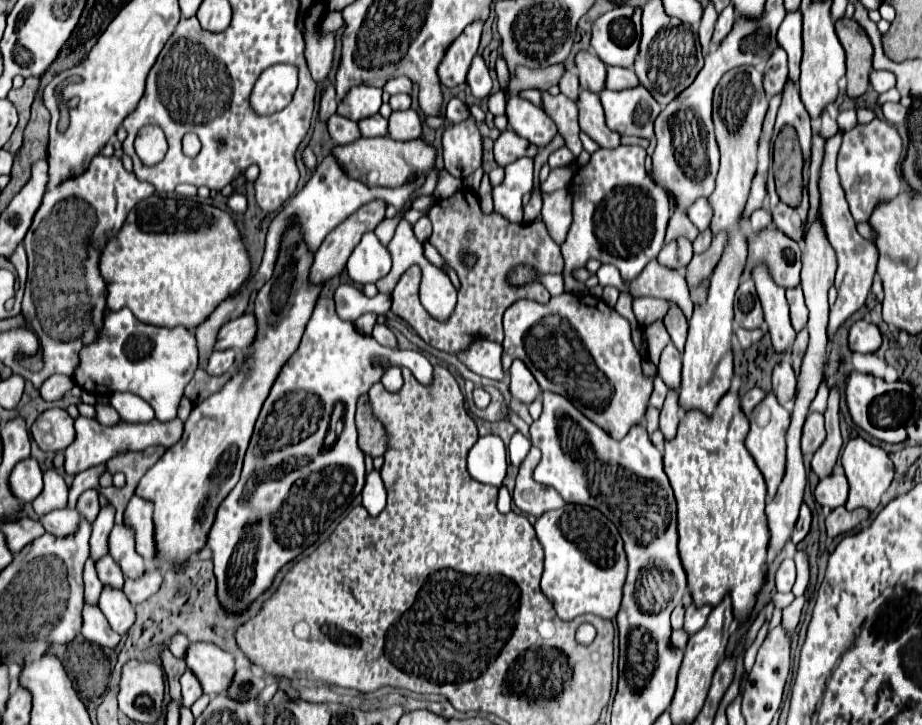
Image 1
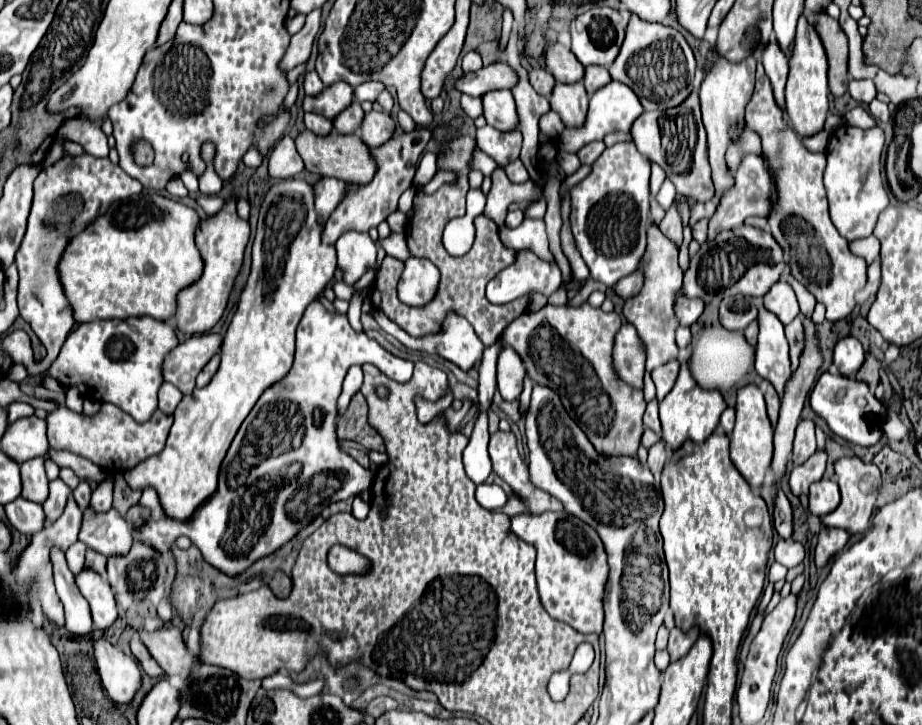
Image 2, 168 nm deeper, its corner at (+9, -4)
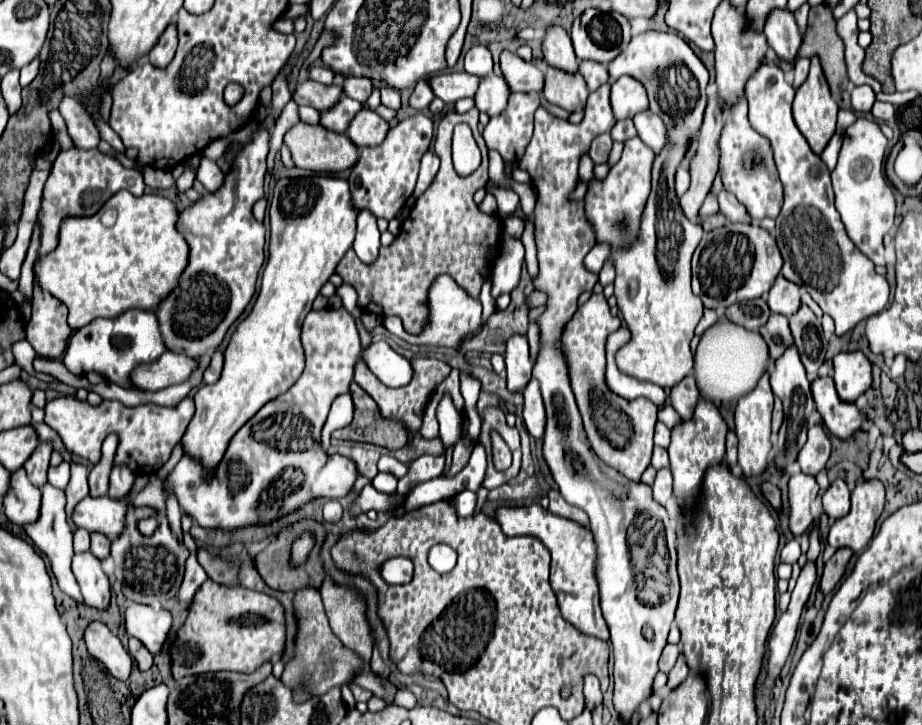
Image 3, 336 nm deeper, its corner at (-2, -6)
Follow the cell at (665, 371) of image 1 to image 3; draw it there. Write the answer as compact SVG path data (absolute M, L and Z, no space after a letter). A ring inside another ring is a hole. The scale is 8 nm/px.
M690 373L686 379L682 379L672 391L670 391L670 403L672 407L678 411L678 415L686 421L692 417L694 413L694 407L698 403L698 397L700 397L700 391L696 387L696 381L694 381L694 375Z

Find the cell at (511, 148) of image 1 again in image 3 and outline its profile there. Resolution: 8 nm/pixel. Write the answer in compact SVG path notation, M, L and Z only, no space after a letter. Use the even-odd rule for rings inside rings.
M510 93L510 103L502 115L490 117L484 127L484 141L488 149L496 149L504 161L518 161L532 139L534 111L540 105L540 95Z

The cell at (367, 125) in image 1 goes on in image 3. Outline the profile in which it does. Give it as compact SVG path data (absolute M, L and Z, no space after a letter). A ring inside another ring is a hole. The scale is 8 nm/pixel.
M340 97L340 101L332 107L320 113L320 125L326 127L328 131L336 133L346 133L346 127L350 119L362 109L362 103L350 99L350 97Z

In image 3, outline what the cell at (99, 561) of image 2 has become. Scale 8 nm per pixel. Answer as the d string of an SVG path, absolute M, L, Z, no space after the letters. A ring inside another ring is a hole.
M98 531L96 533L90 533L90 539L92 539L90 551L98 559L106 559L110 555L110 539L106 539L106 535L98 535Z

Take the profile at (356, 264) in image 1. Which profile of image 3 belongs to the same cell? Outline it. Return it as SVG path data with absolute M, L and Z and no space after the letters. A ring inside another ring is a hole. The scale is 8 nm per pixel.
M362 209L358 213L354 251L360 261L372 263L378 257L378 249L380 249L380 231L376 227L376 217L370 215L370 211Z

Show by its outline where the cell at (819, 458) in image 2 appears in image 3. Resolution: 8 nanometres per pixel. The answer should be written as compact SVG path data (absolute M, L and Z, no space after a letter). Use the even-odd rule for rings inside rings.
M794 473L788 483L788 529L800 537L812 523L810 503L816 499L818 483L810 475Z

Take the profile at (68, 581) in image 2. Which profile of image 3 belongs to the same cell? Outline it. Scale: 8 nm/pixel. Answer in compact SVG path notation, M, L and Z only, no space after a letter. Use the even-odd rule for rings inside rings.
M50 485L42 487L42 507L40 507L40 517L36 519L36 523L28 523L24 527L26 535L34 541L34 545L50 559L50 565L52 565L52 573L60 585L60 589L70 595L74 601L82 603L82 595L80 595L80 587L70 571L70 559L74 555L72 551L72 529L66 521L66 511L64 511L64 505L66 505L66 495L62 489L54 489Z

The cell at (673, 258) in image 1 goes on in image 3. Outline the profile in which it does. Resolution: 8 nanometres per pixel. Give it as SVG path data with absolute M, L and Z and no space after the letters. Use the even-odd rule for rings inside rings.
M710 95L698 135L698 147L694 159L690 159L690 189L680 199L684 215L690 221L698 217L698 209L704 203L718 173L718 139L722 127L722 103L718 103L716 95Z

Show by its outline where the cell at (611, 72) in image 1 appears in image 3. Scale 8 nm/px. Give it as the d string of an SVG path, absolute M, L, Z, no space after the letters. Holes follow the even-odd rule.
M580 61L578 63L578 73L584 77L586 85L590 91L596 91L602 83L608 81L608 69L602 63L594 61Z

